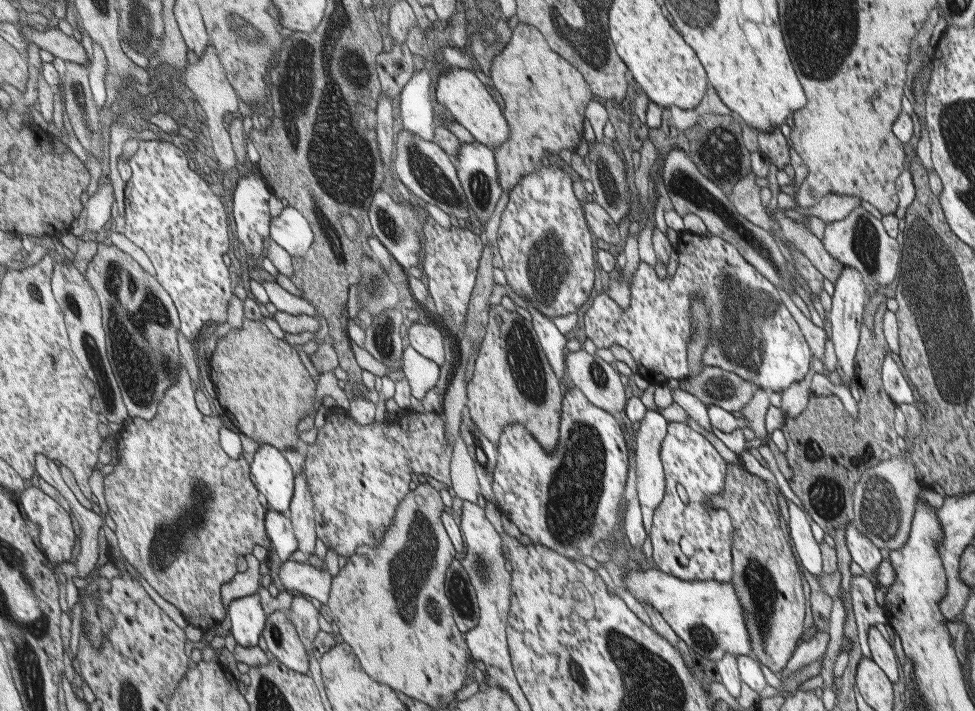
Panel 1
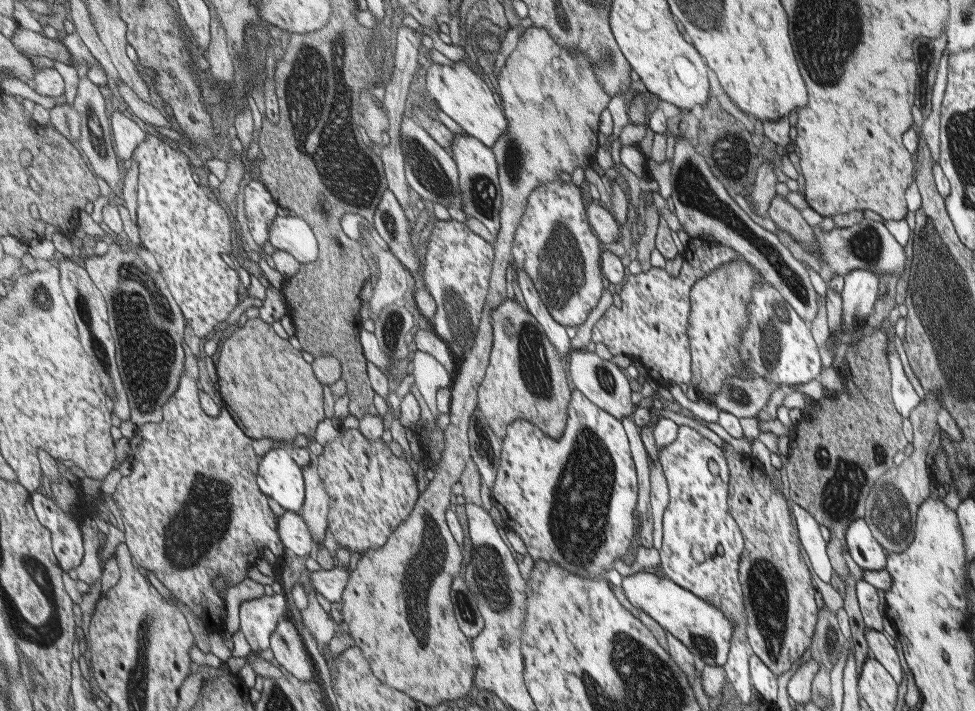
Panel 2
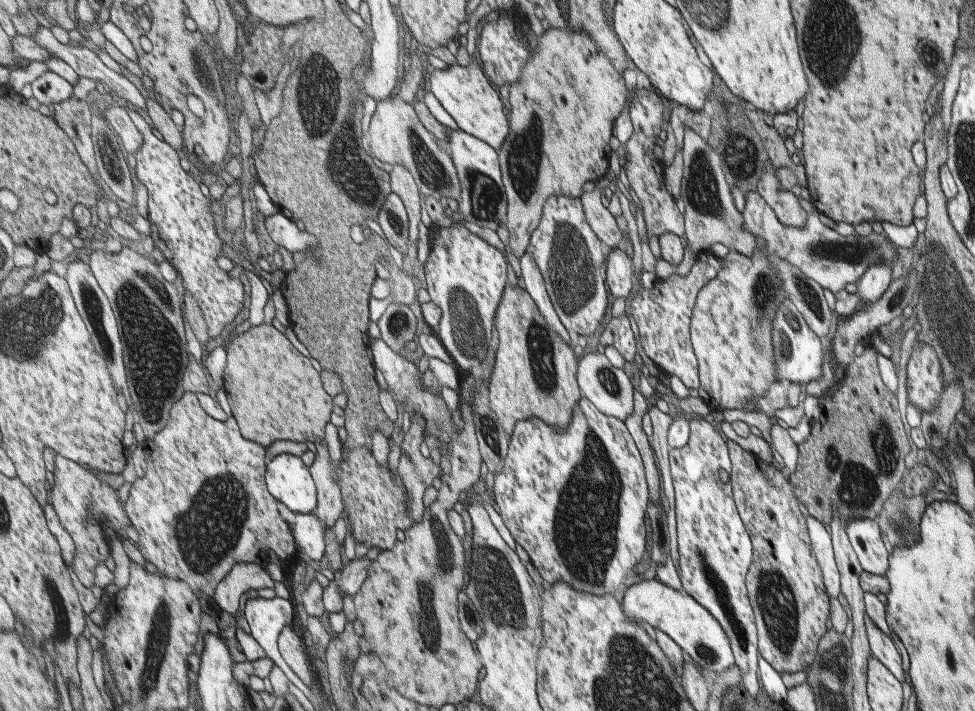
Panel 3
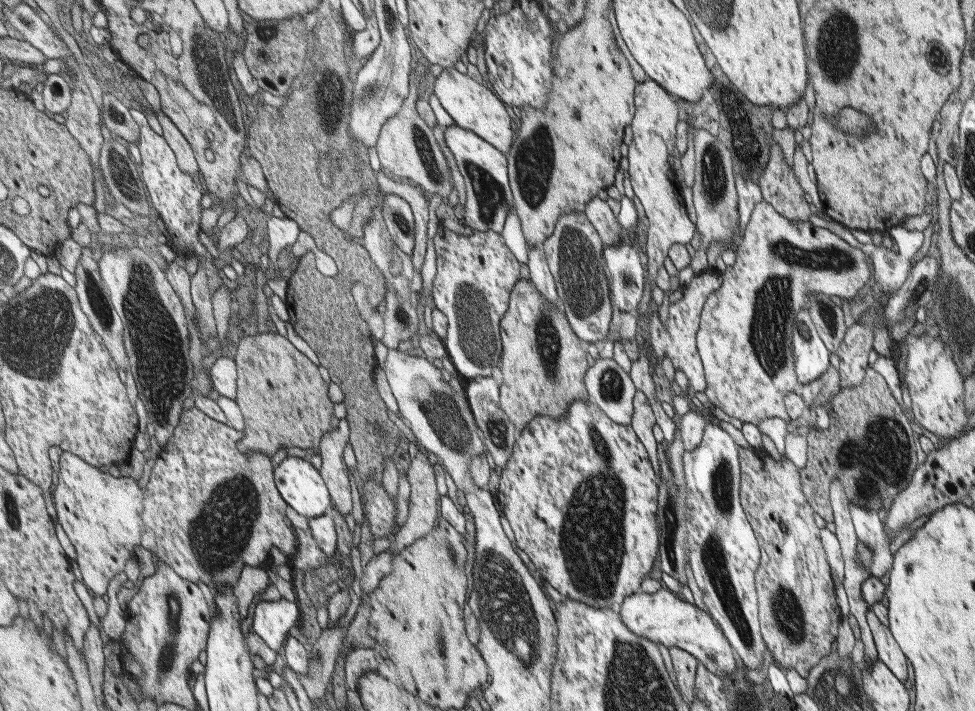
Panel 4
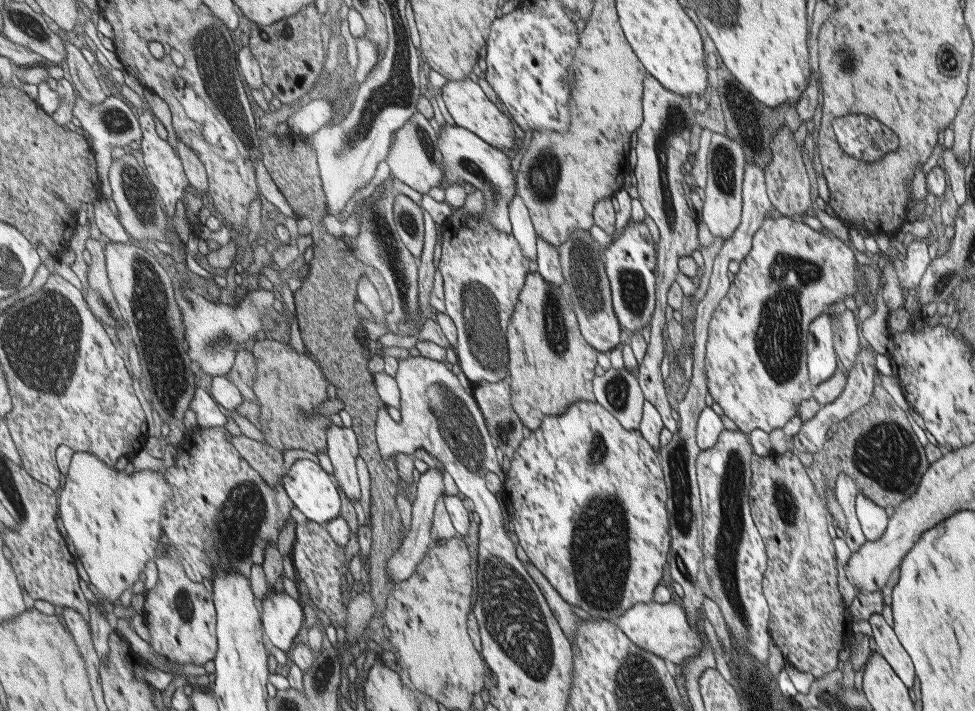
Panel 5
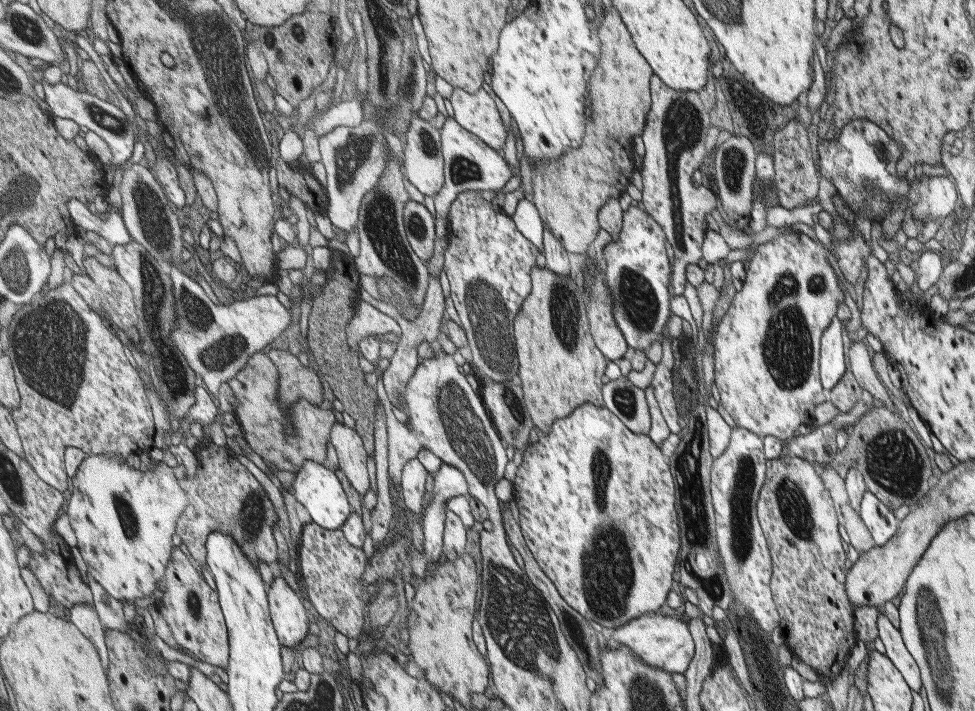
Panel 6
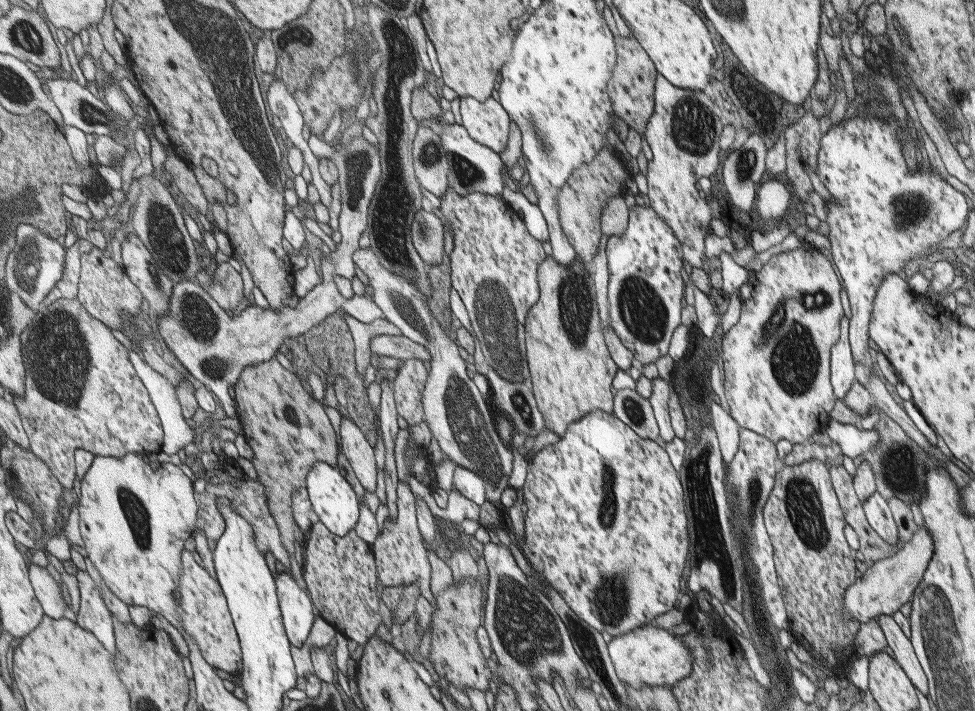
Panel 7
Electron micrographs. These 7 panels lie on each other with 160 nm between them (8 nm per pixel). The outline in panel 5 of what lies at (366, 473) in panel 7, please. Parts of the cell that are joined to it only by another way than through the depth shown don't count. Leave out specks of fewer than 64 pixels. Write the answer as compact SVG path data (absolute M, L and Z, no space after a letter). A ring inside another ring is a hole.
M332 424L328 428L328 454L333 467L334 478L349 500L361 498L361 484L357 474L359 442L351 427Z

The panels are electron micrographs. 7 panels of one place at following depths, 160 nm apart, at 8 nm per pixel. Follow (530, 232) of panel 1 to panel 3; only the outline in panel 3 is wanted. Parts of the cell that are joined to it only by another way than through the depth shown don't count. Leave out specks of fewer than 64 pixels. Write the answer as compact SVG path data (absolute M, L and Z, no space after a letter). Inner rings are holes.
M557 195L548 198L539 229L533 233L532 243L526 250L532 254L545 277L546 287L561 319L561 324L574 335L601 334L613 294L605 284L605 261L611 250L592 231L585 218L584 203L579 197Z

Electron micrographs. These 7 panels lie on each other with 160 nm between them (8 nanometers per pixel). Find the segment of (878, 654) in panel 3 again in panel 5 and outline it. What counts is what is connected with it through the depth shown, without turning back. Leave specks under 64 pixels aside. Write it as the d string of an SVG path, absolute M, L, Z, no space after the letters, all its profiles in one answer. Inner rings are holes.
M880 614L871 615L868 623L872 631L871 637L873 637L876 645L874 653L880 654L886 659L895 673L900 675L905 686L911 688L913 680L915 680L913 666L911 666L911 660L905 654L905 650L899 646L892 628Z

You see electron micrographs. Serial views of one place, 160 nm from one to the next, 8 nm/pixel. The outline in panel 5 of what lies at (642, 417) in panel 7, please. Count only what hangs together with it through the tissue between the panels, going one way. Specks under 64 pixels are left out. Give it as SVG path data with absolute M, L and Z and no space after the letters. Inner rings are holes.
M608 368L593 378L594 406L601 405L625 430L638 428L644 396L627 369Z

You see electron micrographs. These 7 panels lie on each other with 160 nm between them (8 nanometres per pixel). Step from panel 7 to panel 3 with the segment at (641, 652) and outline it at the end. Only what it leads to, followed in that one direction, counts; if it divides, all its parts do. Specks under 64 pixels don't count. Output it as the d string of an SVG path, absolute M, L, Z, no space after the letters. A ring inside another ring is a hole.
M643 579L640 583L626 588L621 602L628 618L637 623L645 622L653 629L663 632L679 646L686 657L699 664L700 668L717 673L735 664L735 656L724 628L716 621L716 617L701 607L692 596L673 590L655 579Z

